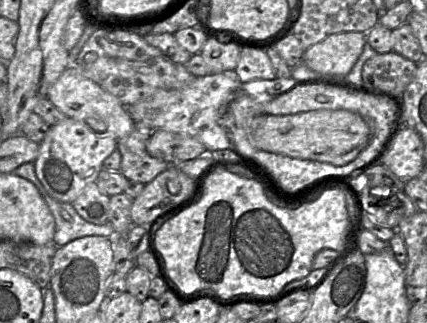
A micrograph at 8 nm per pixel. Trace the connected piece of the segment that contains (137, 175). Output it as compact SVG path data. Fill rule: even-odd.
M135 123L131 133L117 139L117 150L121 154L119 171L128 180L146 184L169 166L147 152L146 143L151 132L148 126Z

